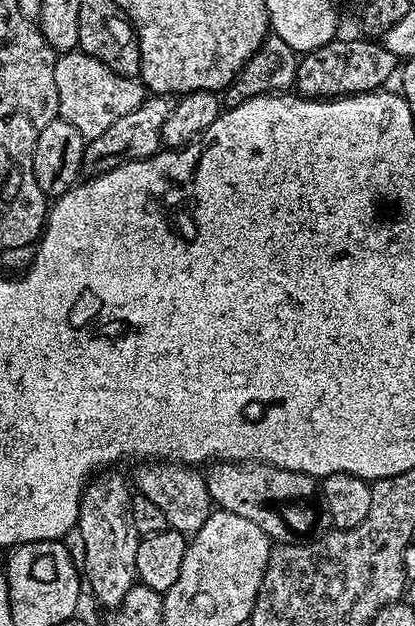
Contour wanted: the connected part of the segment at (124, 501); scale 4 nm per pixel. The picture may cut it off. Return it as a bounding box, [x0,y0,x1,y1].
[78,472,142,608]

